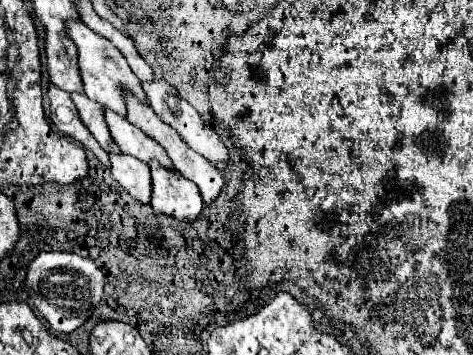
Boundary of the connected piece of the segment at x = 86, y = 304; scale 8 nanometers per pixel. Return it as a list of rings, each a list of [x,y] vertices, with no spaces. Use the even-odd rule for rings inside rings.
[[[41,251],[33,261],[29,261],[25,283],[35,309],[47,319],[51,329],[57,333],[71,333],[89,319],[91,311],[101,301],[105,275],[89,257],[61,251]]]

